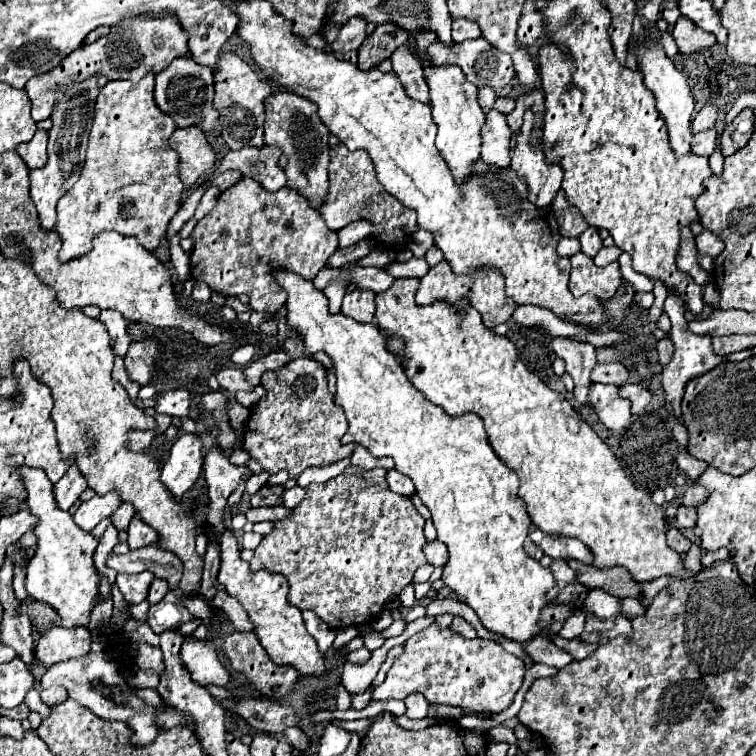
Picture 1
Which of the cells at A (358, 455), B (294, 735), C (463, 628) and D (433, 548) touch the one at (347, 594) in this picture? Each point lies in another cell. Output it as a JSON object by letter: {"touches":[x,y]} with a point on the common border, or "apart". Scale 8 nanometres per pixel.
{"A":{"touches":[370,468]},"B":"apart","C":"apart","D":{"touches":[424,553]}}

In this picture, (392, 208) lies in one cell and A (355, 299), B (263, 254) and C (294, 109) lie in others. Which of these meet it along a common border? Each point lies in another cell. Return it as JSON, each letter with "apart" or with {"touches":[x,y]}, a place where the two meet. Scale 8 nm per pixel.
{"A":"apart","B":{"touches":[325,222]},"C":{"touches":[327,178]}}

